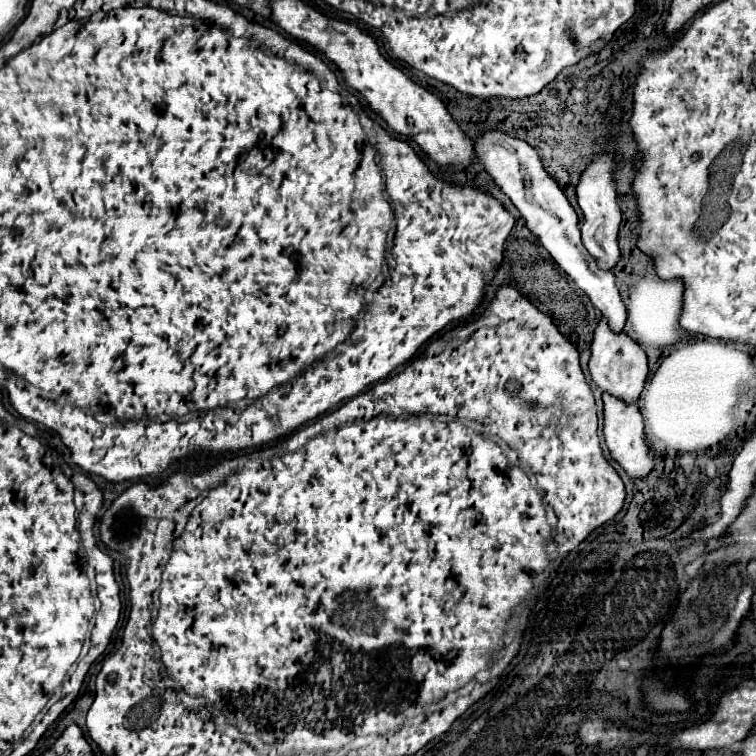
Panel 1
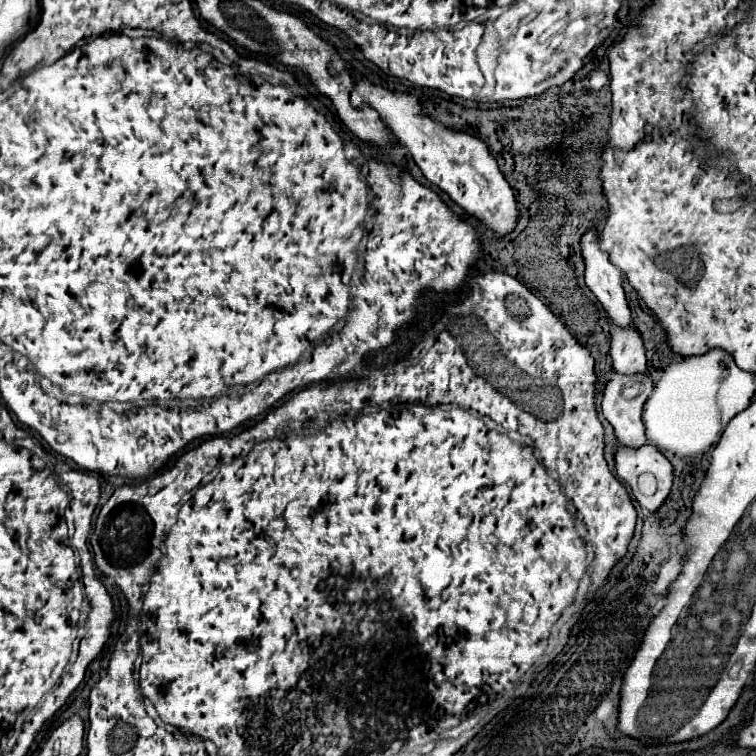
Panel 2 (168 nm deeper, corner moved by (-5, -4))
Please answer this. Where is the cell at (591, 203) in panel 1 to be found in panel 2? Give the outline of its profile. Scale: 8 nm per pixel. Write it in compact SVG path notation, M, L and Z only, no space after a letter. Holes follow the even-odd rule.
M590 229L582 237L582 257L586 263L586 285L598 297L608 317L616 325L630 325L630 309L622 289L622 271L612 263L610 253L600 247L600 233Z

